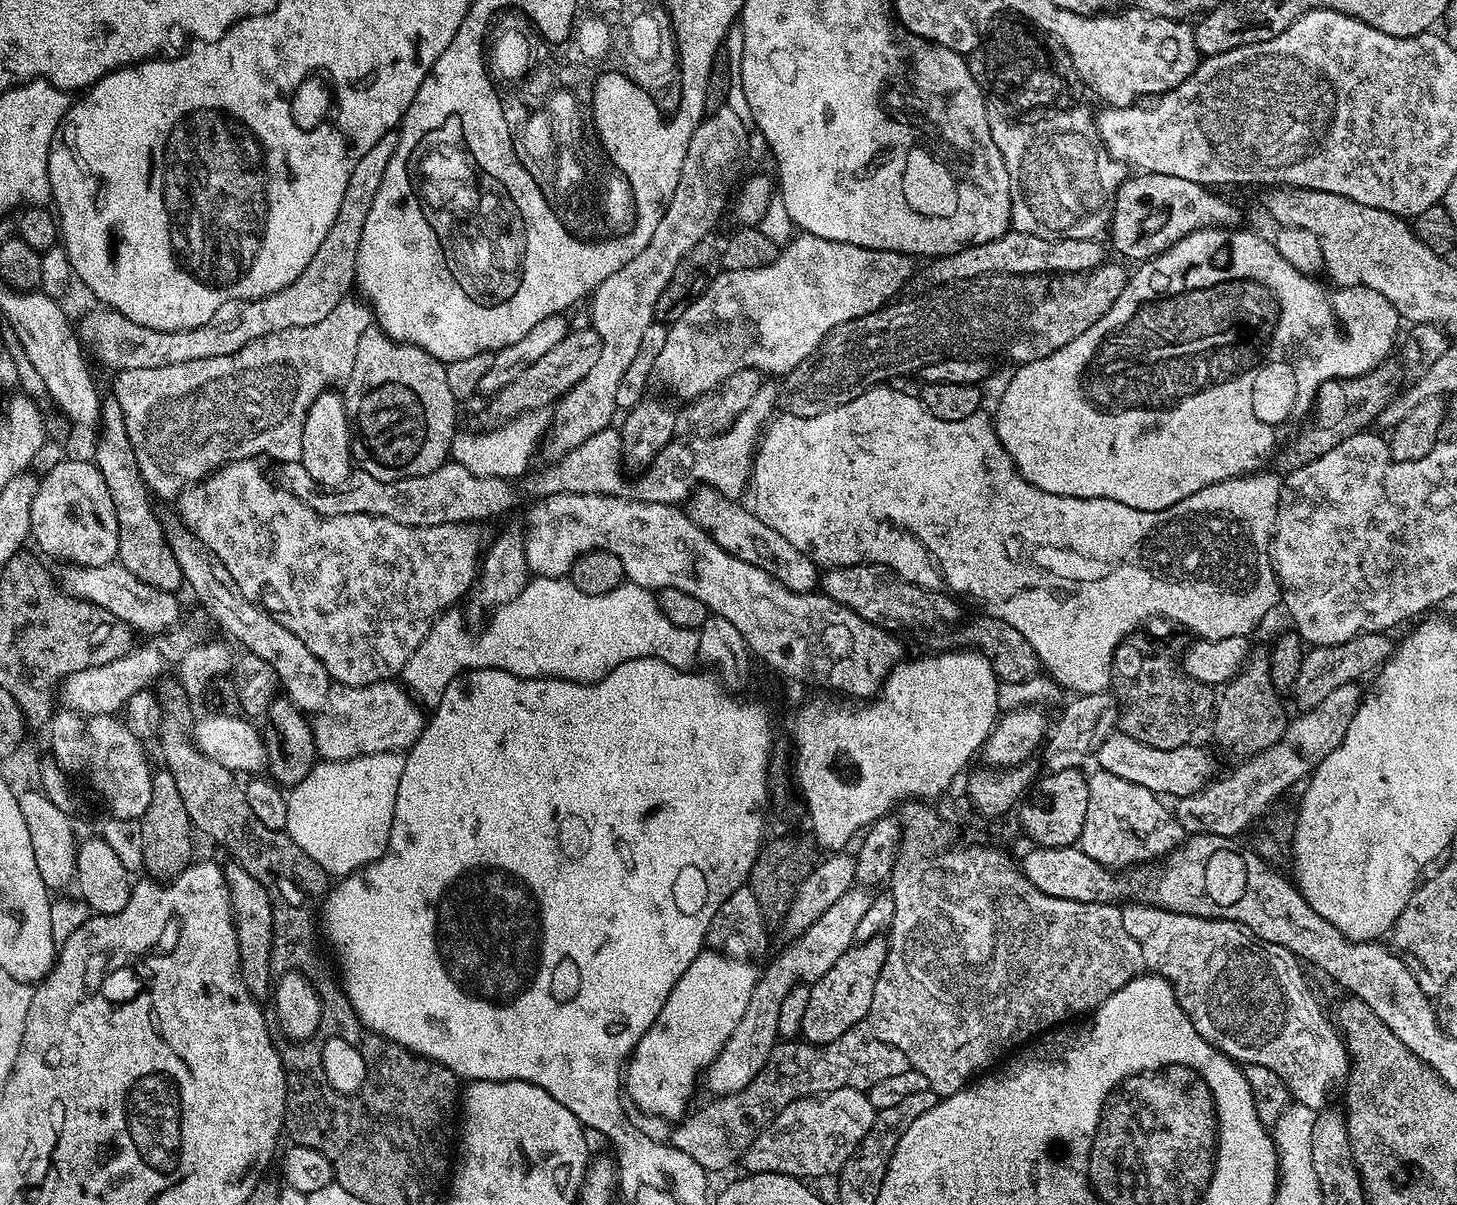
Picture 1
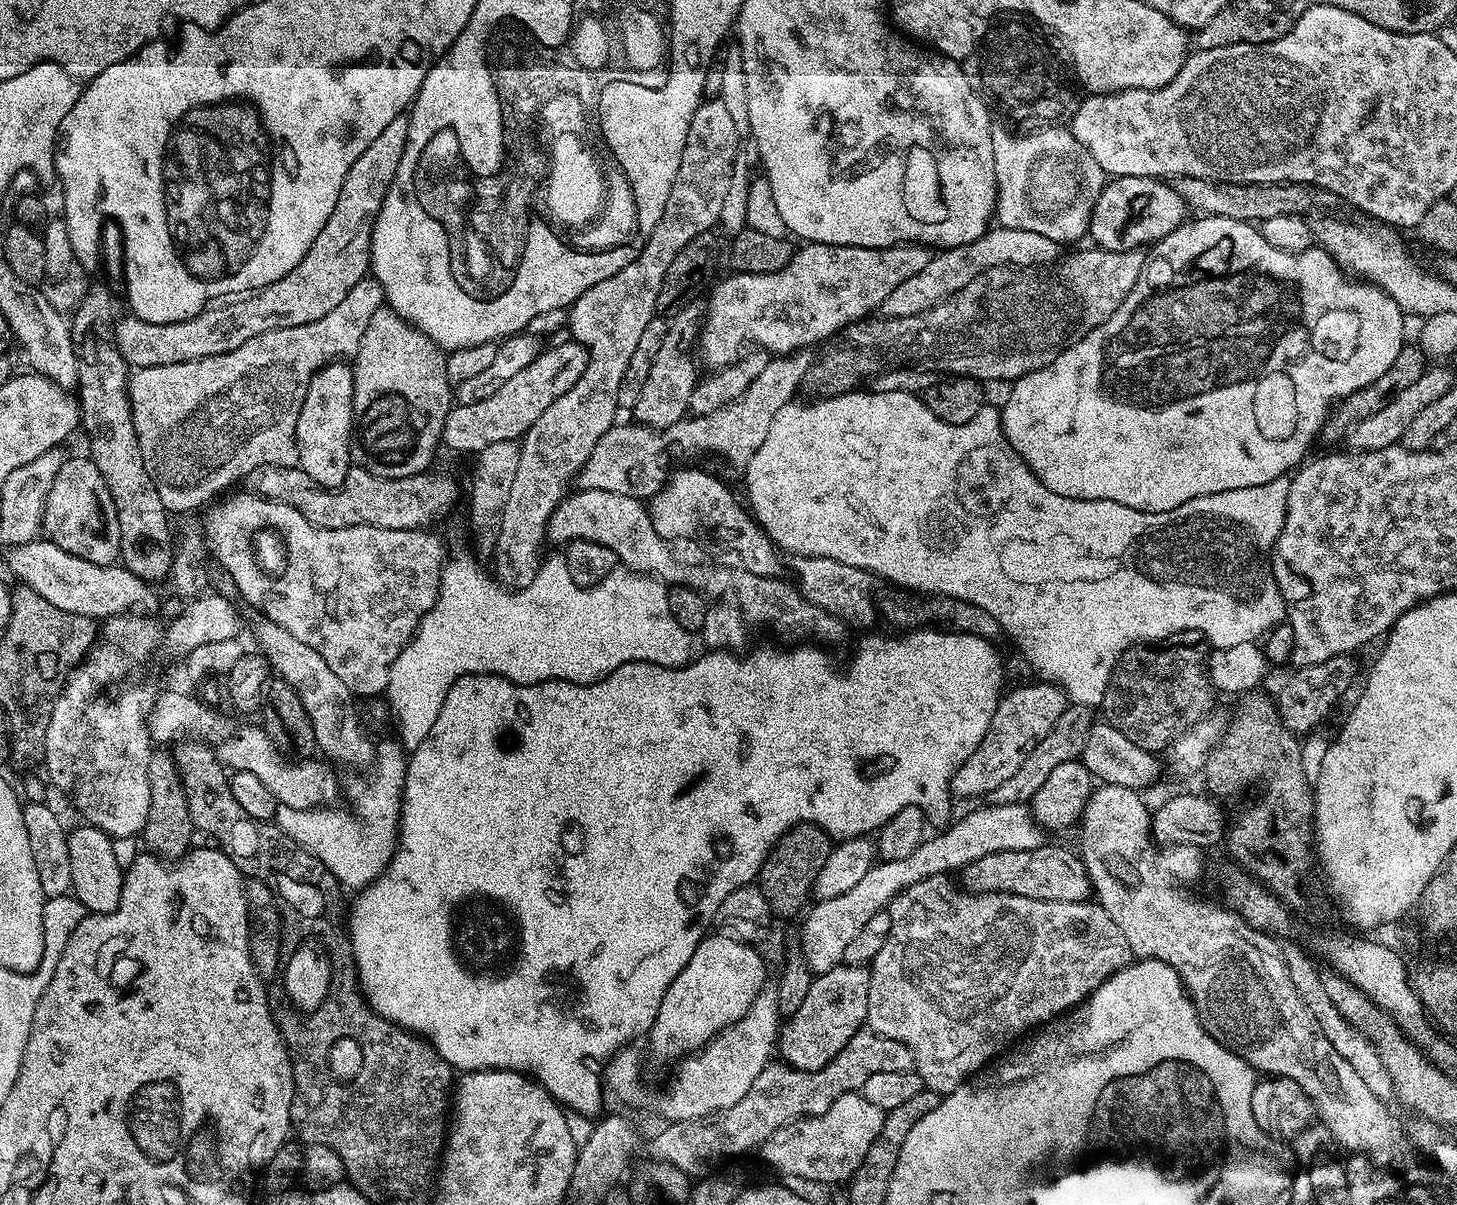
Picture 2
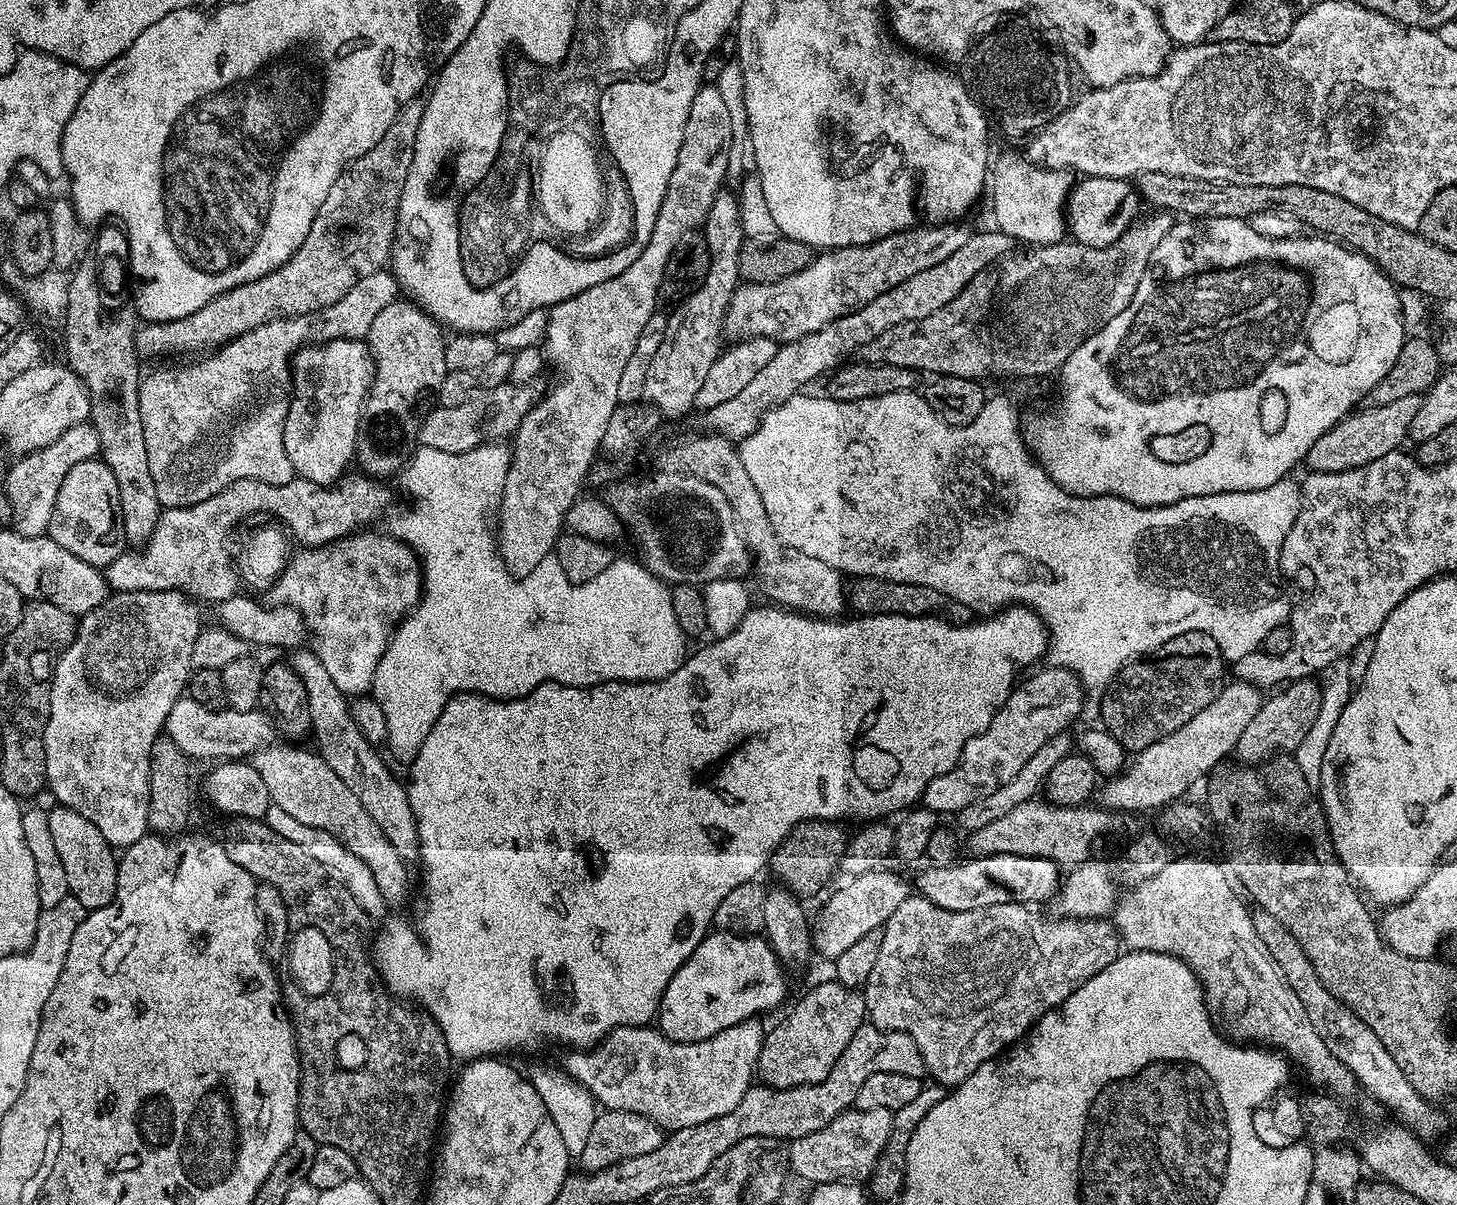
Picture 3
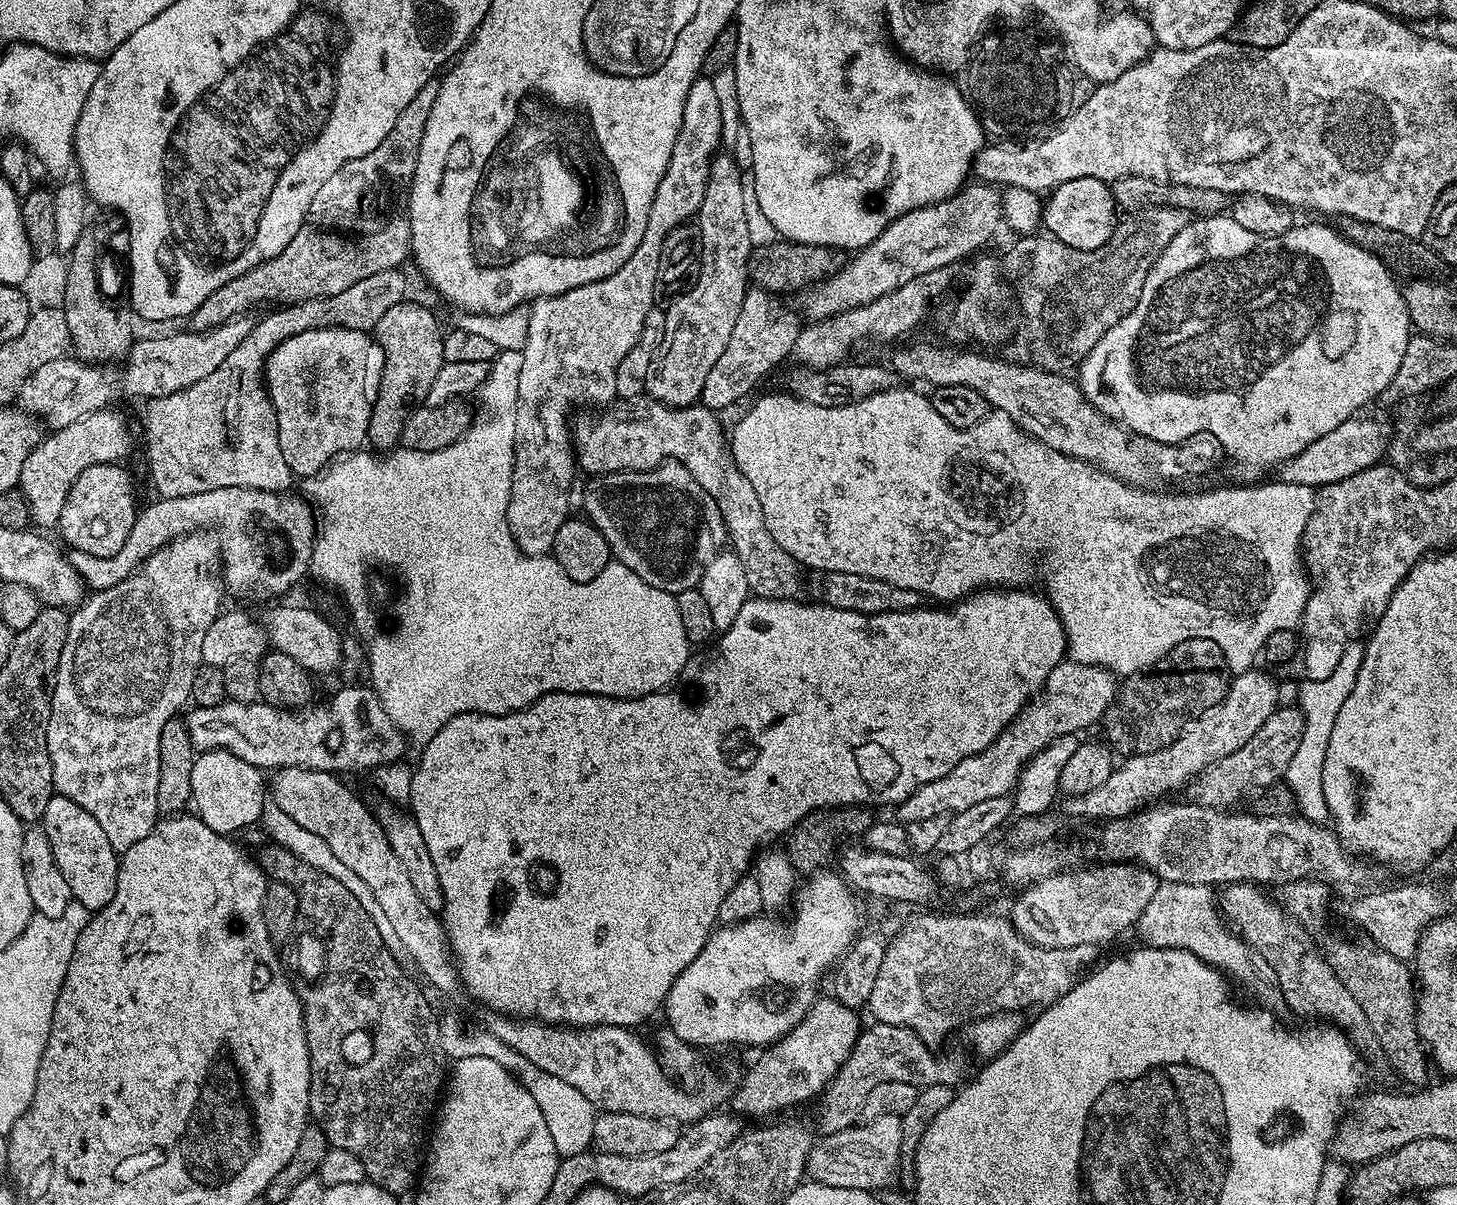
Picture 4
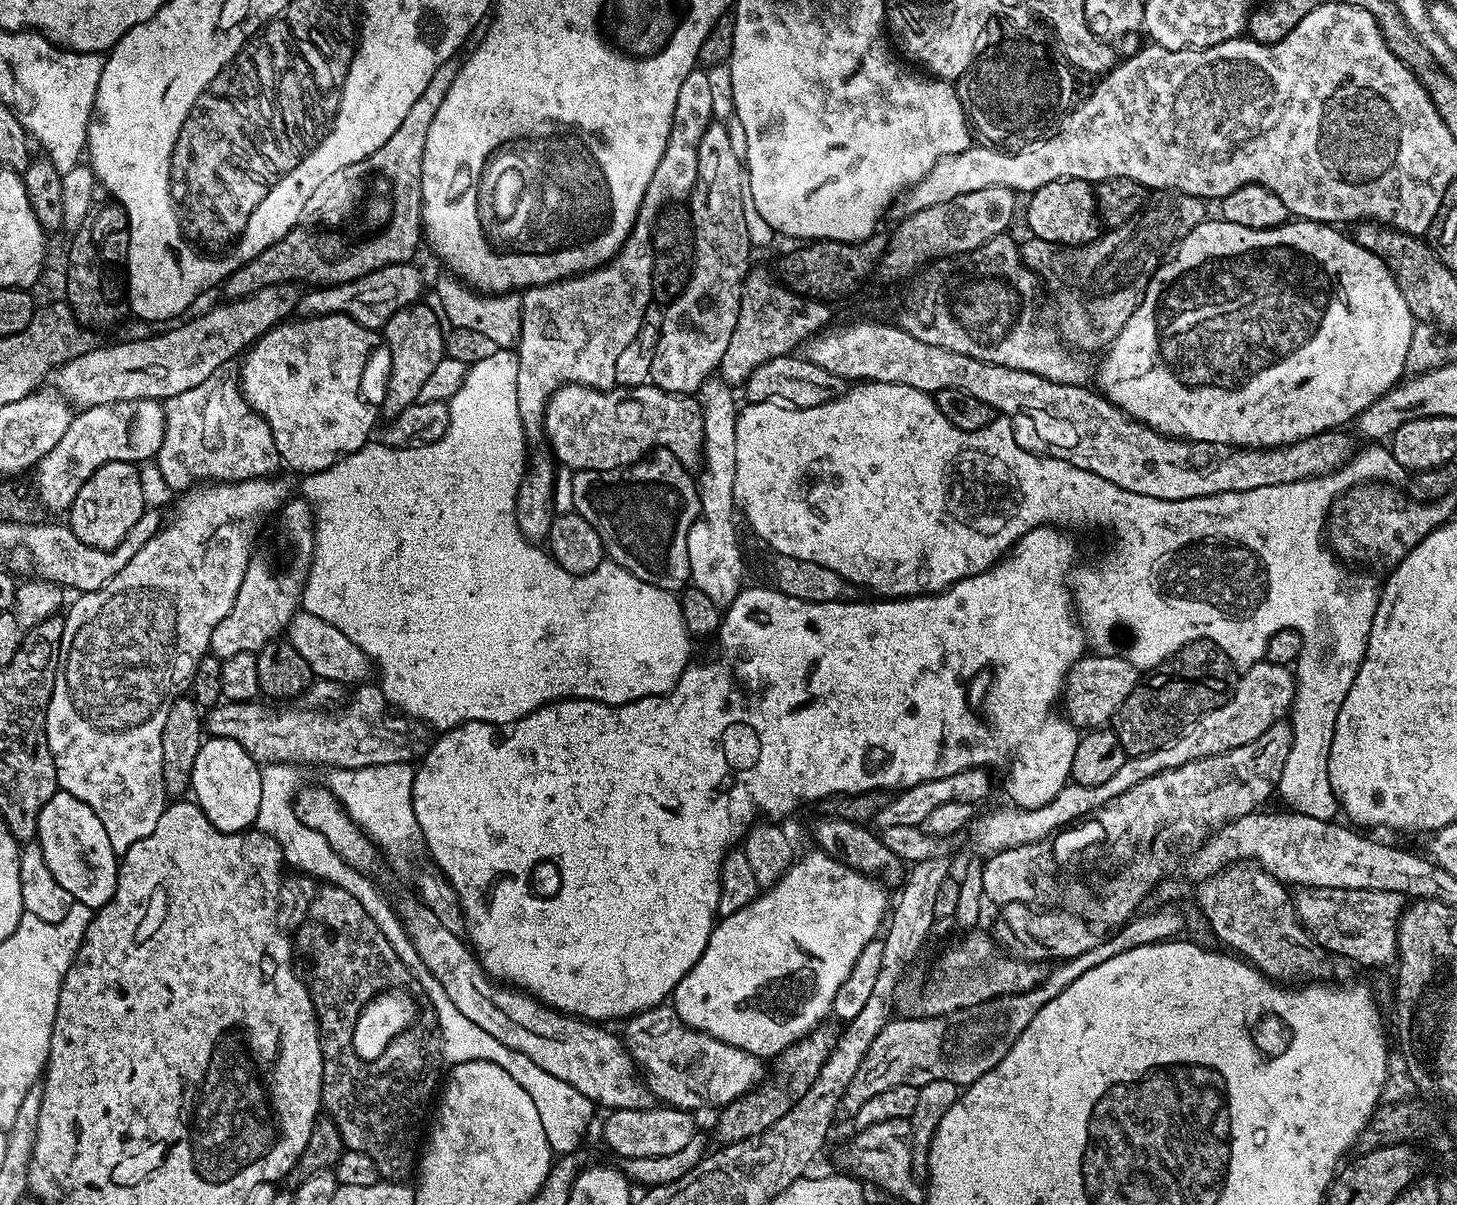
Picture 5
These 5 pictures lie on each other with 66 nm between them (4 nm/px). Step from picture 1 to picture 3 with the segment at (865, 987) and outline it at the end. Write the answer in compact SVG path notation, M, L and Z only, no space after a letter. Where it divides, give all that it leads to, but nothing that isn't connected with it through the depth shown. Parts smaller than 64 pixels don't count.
M829 978L825 984L816 984L792 1009L788 1017L777 1028L769 1027L764 1034L762 1050L758 1054L756 1070L761 1080L769 1088L793 1088L822 1082L834 1070L834 1062L842 1058L842 1050L850 1046L850 1038L866 1022L864 997L855 988L847 988L835 978Z

